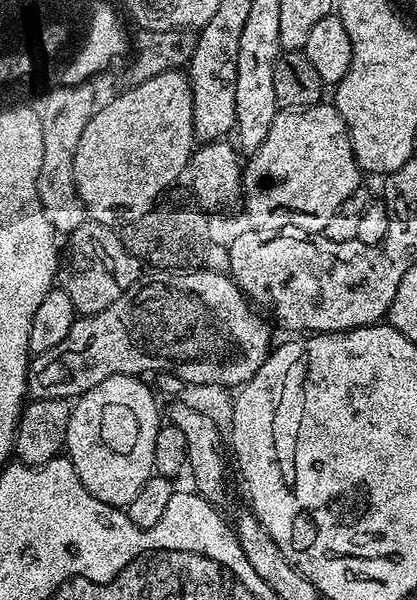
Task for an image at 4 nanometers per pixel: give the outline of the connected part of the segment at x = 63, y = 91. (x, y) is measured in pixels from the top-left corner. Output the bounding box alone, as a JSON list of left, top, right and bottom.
[35,85,94,237]

